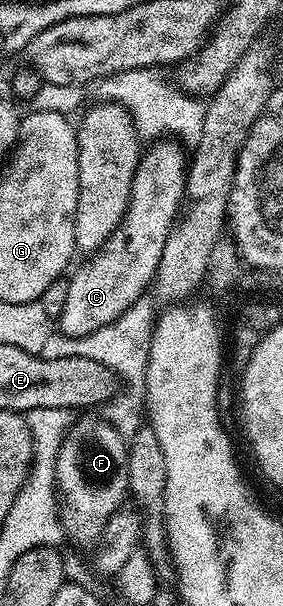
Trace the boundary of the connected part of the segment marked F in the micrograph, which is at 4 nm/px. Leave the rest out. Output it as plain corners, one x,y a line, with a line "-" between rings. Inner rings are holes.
75,420
56,455
54,483
60,498
63,534
78,545
97,545
108,519
123,508
122,500
127,500
130,491
127,438
109,420

